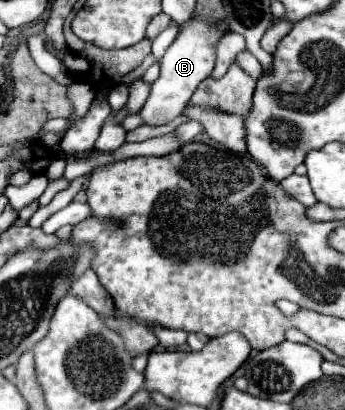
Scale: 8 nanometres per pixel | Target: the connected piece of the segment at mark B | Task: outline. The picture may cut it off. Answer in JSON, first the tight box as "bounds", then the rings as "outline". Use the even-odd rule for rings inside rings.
{"bounds":[139,19,225,127],"outline":[[[191,19],[191,23],[185,23],[185,29],[177,35],[173,45],[167,49],[165,57],[161,59],[161,75],[151,85],[151,95],[139,111],[143,125],[159,127],[159,125],[167,125],[169,121],[179,117],[183,113],[183,107],[191,99],[193,91],[197,89],[197,85],[203,79],[207,79],[207,75],[213,71],[215,43],[223,35],[225,27],[223,25],[219,29],[211,29],[211,27],[213,25],[207,19]]]}

